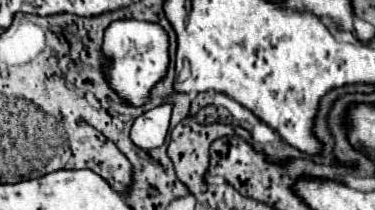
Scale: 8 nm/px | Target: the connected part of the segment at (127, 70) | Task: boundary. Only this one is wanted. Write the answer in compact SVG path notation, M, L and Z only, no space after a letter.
M124 19L114 21L104 33L102 51L112 57L112 63L106 65L106 75L112 89L132 105L144 105L148 101L150 87L166 75L168 67L168 35L166 31L148 21Z

